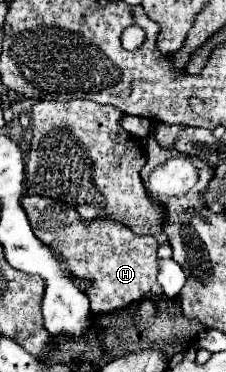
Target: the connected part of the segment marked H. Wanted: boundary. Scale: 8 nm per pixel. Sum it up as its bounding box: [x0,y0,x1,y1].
[21,197,161,313]

